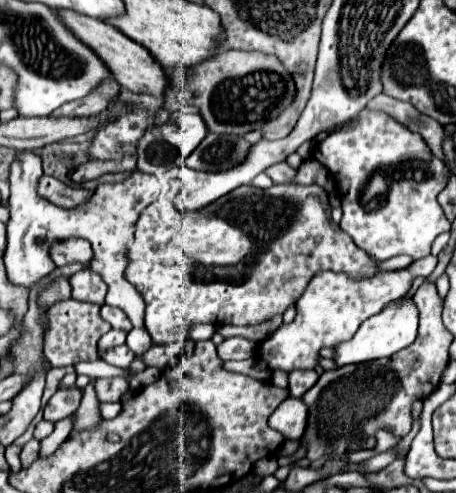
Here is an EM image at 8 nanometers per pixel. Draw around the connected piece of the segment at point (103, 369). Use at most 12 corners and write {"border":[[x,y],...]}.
{"border":[[104,360],[78,362],[78,374],[90,378],[122,376],[122,368],[114,368]]}

